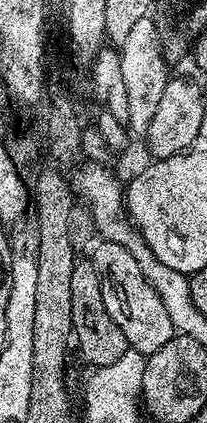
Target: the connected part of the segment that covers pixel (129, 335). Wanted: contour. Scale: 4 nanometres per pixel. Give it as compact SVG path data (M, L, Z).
M99 242L99 247L92 252L96 277L100 277L100 294L104 297L104 306L108 309L112 321L120 325L120 333L124 333L126 346L131 352L142 357L156 353L156 349L164 349L176 332L172 325L172 317L168 317L168 309L164 309L164 301L148 285L136 257L124 249L124 245Z

